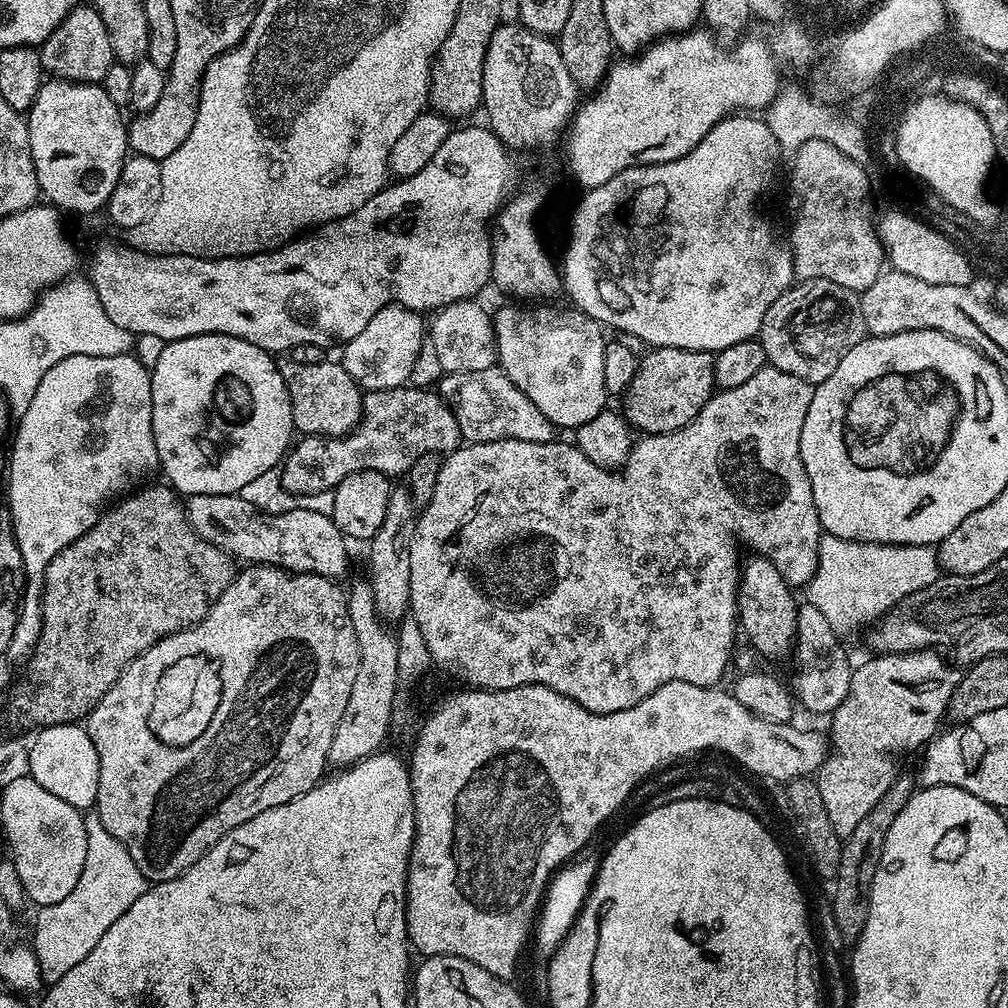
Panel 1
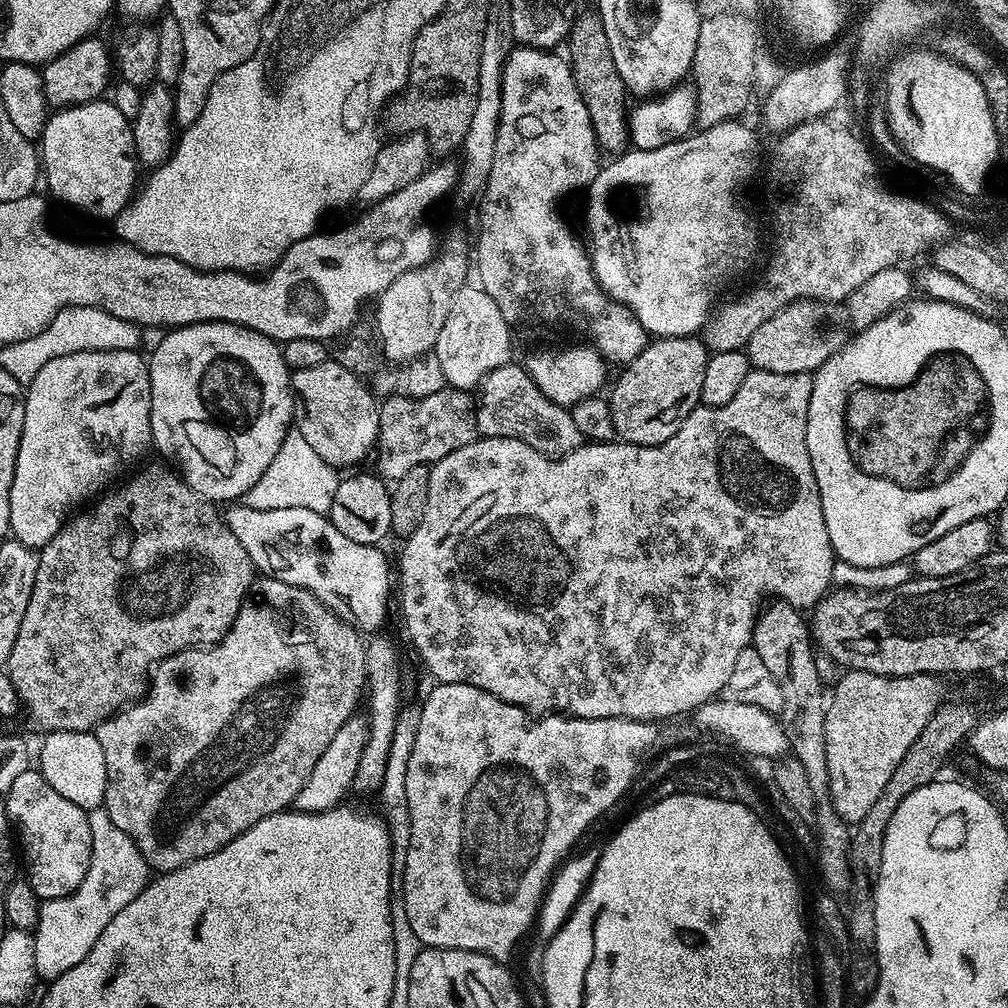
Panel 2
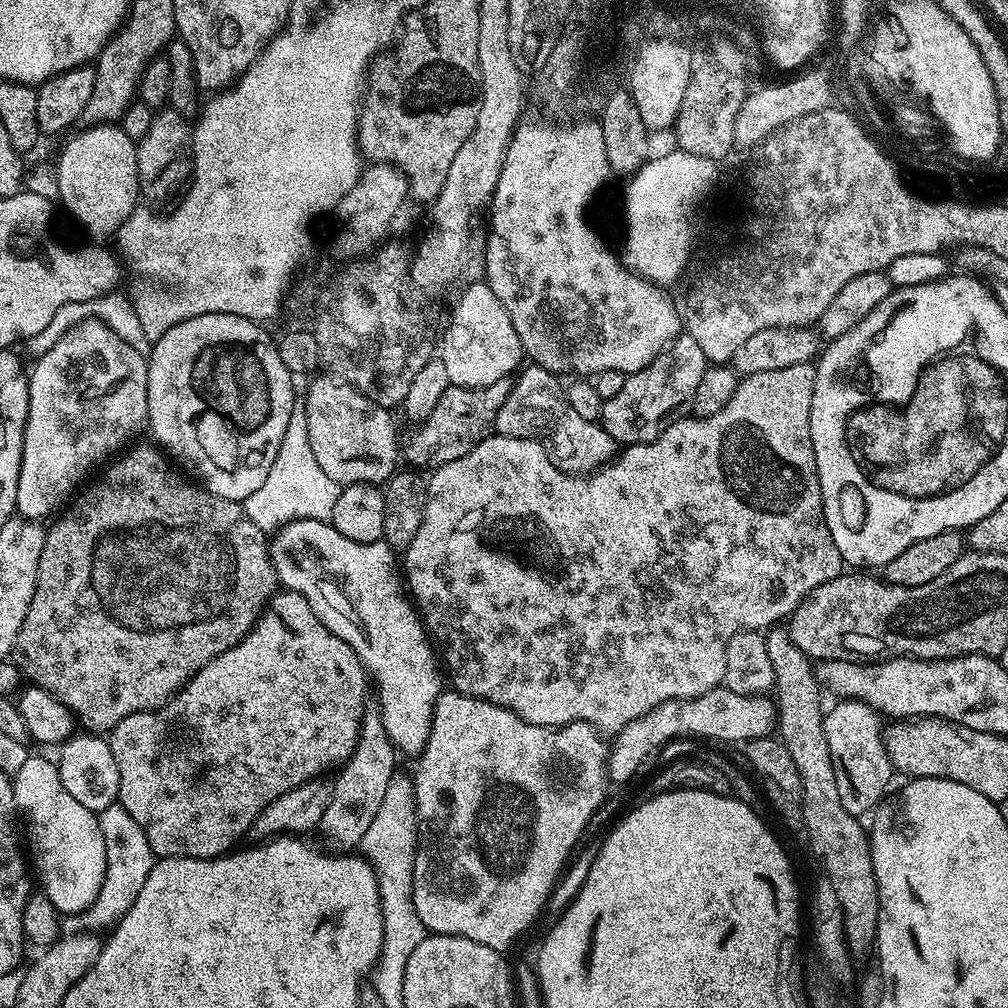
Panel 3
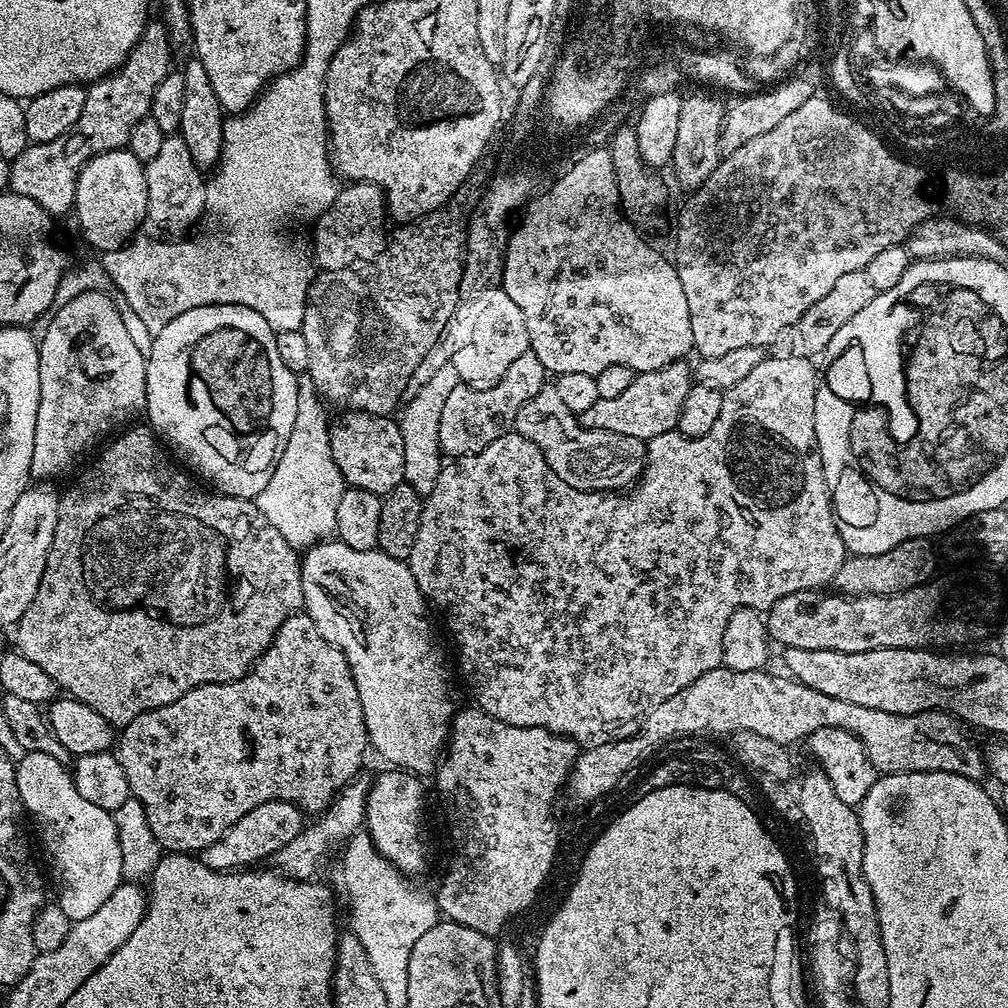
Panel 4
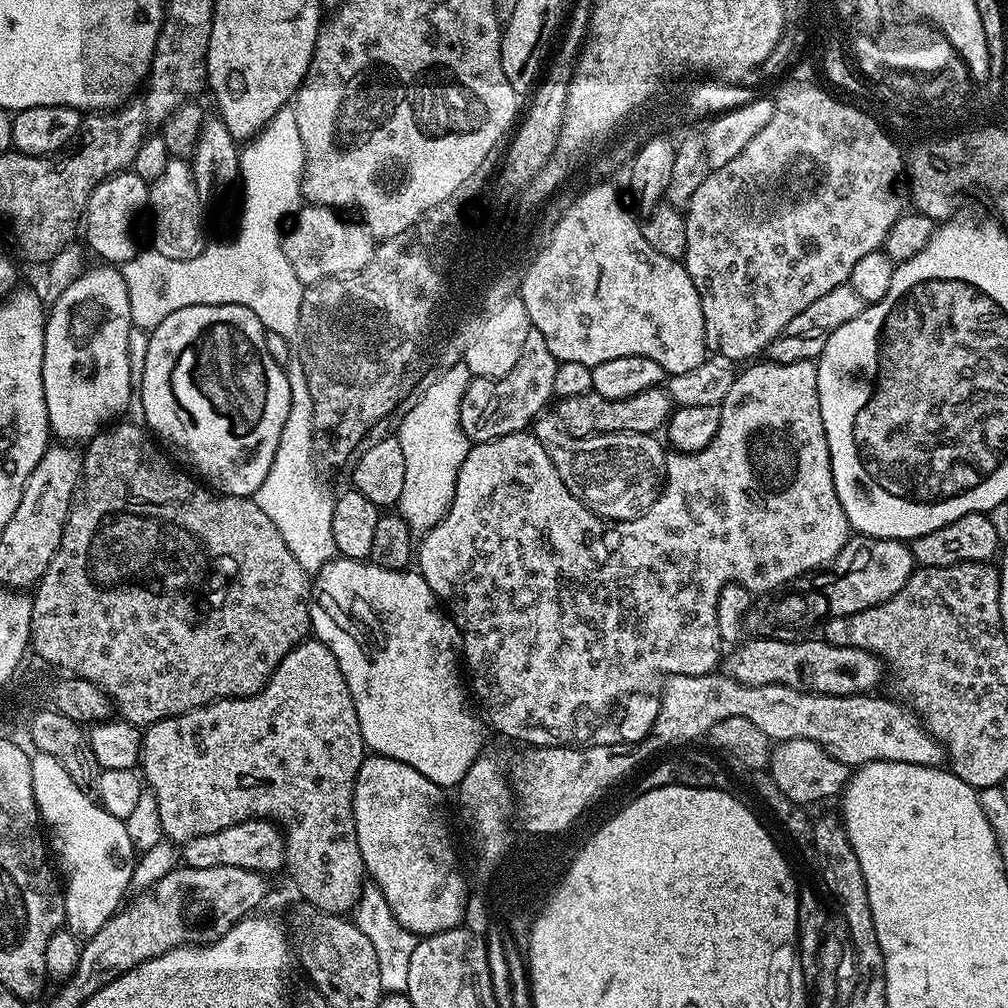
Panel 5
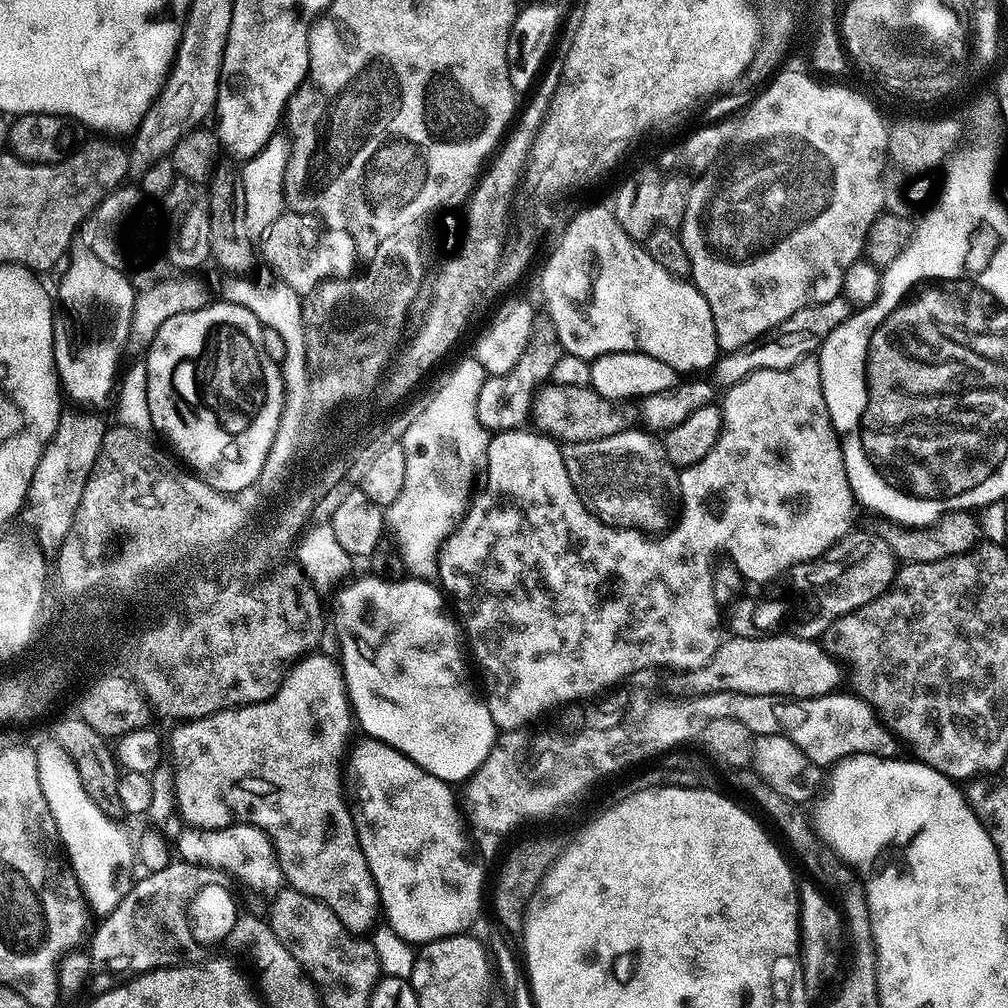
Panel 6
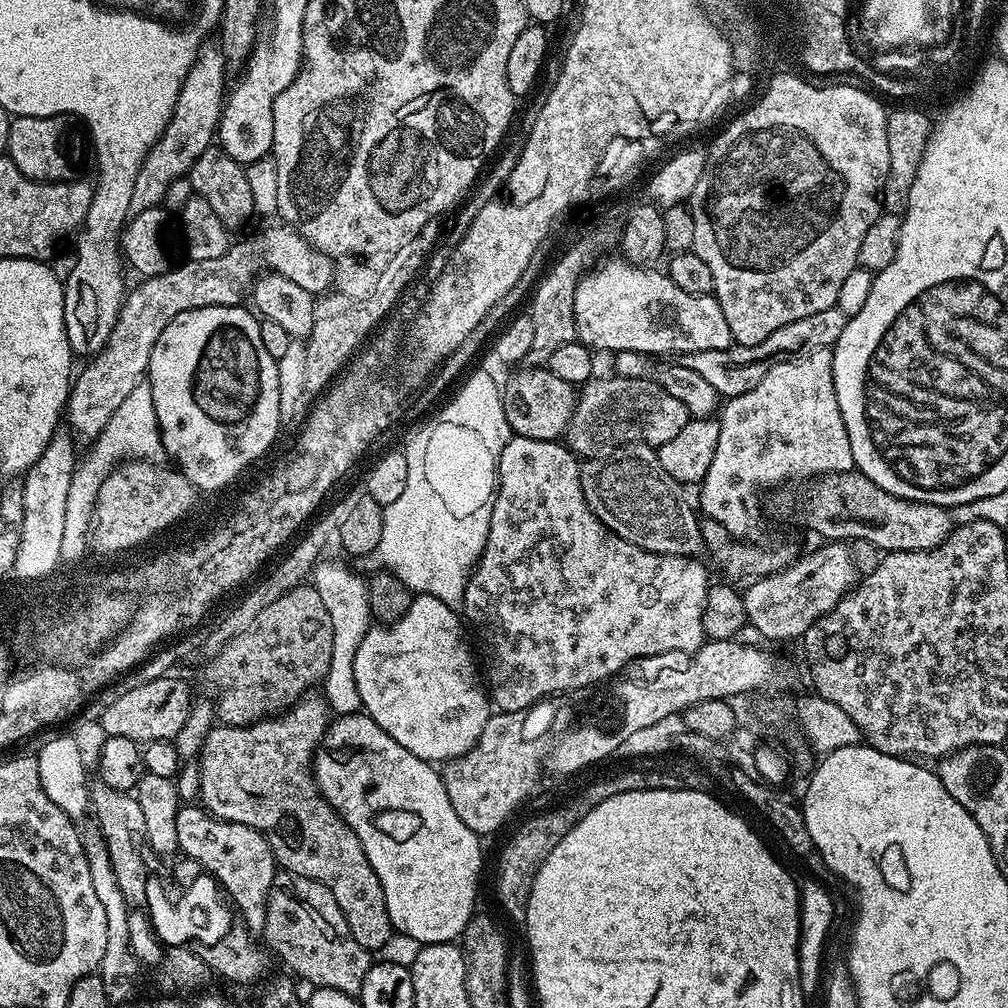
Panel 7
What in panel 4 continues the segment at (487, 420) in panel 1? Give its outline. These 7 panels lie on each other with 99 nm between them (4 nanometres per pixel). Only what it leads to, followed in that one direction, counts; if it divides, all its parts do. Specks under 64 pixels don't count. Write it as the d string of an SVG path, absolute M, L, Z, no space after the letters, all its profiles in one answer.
M545 386L518 410L514 430L522 438L534 442L542 450L550 470L583 492L615 492L628 490L644 475L646 444L626 434L610 434L606 430L583 428L577 413L566 410L555 386Z

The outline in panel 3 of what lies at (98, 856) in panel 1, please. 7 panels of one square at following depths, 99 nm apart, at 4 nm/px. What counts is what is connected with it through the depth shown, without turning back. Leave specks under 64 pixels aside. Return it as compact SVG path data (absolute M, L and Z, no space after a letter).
M119 802L107 806L98 815L100 817L100 829L102 830L102 842L106 846L106 870L102 878L102 886L98 890L98 898L94 898L94 902L84 912L79 913L79 915L69 915L63 921L63 931L68 934L98 930L94 928L106 930L115 925L116 921L121 920L125 912L130 910L130 906L134 906L134 898L138 898L138 890L142 890L142 886L146 886L146 878L150 878L150 870L154 863L152 847L142 830L142 826L138 826L138 822L134 822L134 818L130 818L130 814L126 814L126 810Z

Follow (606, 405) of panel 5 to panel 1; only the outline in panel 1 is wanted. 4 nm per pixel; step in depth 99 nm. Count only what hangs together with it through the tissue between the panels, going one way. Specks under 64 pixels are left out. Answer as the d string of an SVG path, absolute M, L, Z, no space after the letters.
M657 348L645 351L628 389L622 415L637 433L657 436L686 426L714 395L714 356L711 352Z

